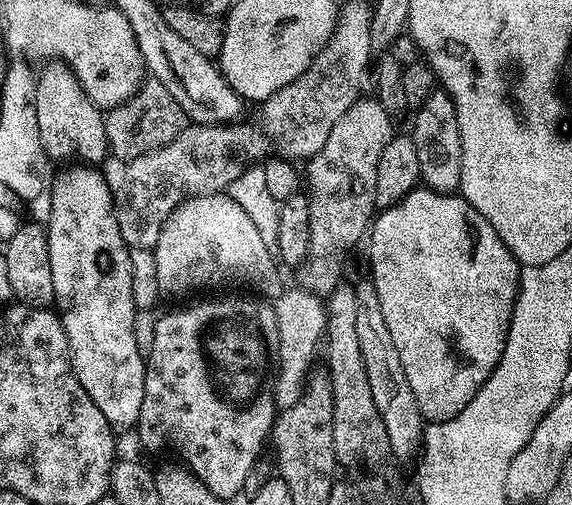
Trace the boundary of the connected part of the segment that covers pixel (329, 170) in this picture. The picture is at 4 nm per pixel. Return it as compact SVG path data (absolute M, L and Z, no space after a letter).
M362 97L356 99L335 121L331 129L331 134L327 137L327 142L323 144L323 149L315 153L307 161L309 167L309 208L311 209L311 241L309 242L309 256L304 259L300 267L296 268L296 282L304 287L306 291L313 295L328 297L334 289L342 286L341 261L351 247L357 242L366 238L367 232L375 218L375 173L379 165L379 157L383 154L383 148L387 146L387 141L391 141L395 134L393 128L394 116L383 107L376 97Z

